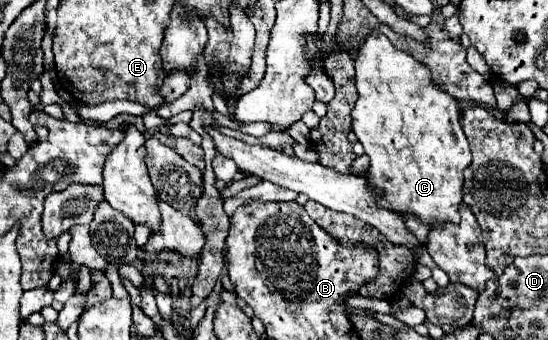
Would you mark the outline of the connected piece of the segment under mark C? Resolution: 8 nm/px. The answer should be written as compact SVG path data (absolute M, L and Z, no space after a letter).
M371 30L371 34L357 50L355 86L359 100L353 108L353 132L363 144L365 154L371 158L367 182L383 190L379 206L401 214L413 212L425 224L447 220L459 222L457 206L463 200L463 170L471 164L471 152L469 142L461 130L461 112L457 100L431 80L431 70L427 70L427 66L423 66L411 54L395 48L379 30Z

